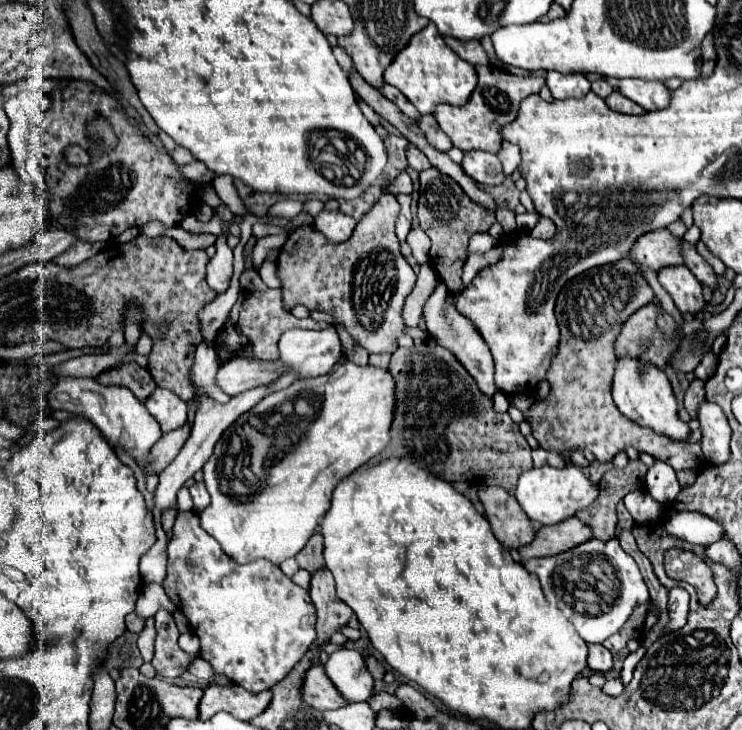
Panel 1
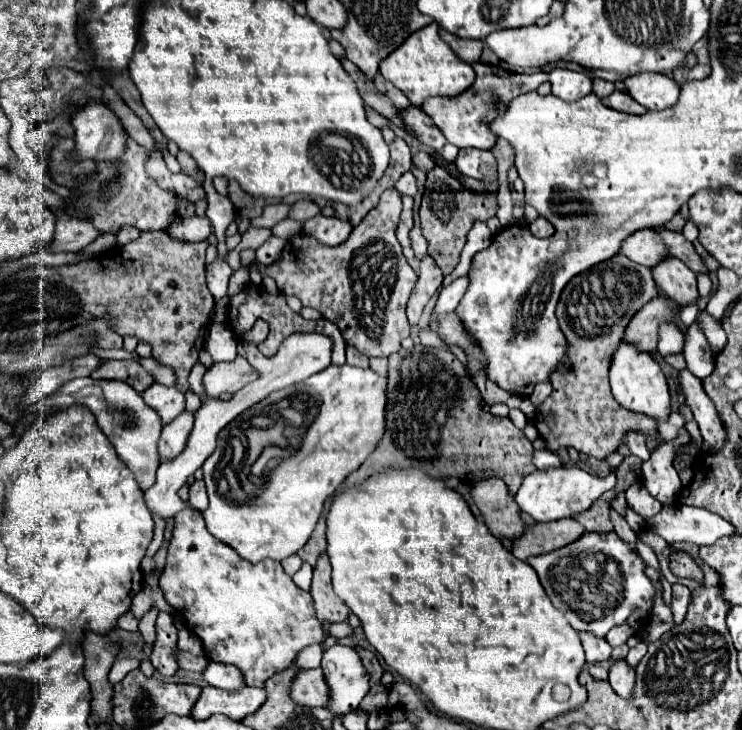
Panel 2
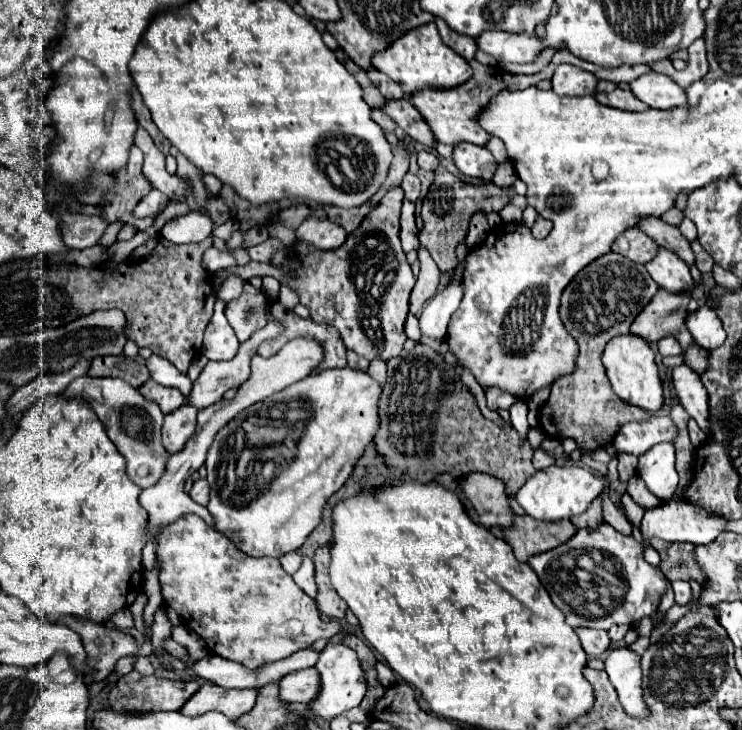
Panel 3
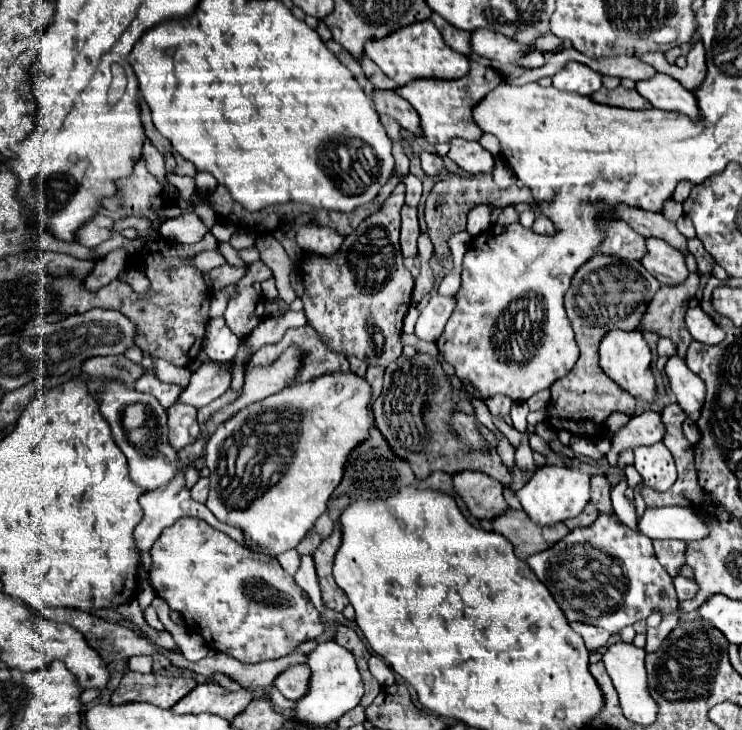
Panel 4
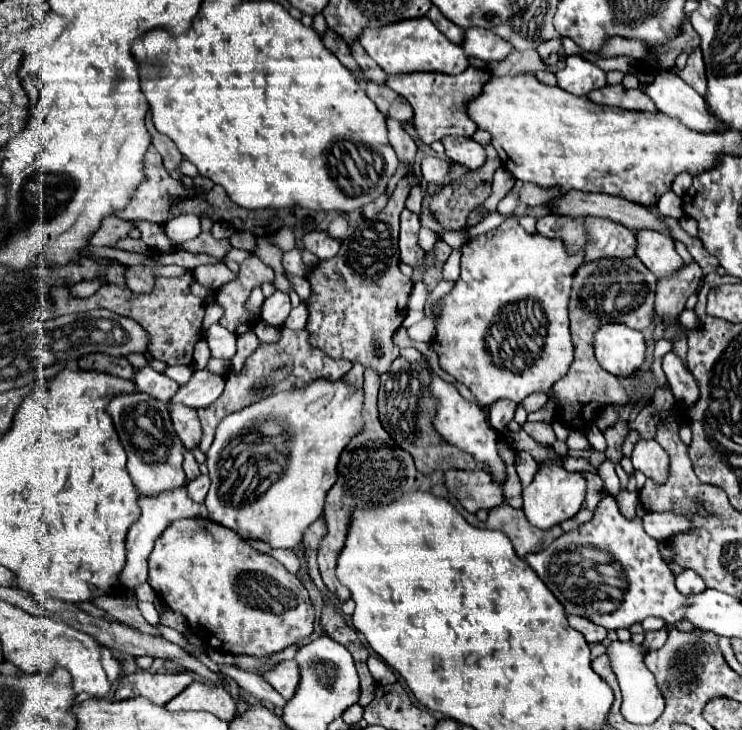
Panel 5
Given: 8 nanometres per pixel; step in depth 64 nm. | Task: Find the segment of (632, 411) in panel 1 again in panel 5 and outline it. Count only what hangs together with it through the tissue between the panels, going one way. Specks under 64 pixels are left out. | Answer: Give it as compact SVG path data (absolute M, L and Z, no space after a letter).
M602 324L592 346L600 366L614 376L630 376L644 362L642 334L622 324Z

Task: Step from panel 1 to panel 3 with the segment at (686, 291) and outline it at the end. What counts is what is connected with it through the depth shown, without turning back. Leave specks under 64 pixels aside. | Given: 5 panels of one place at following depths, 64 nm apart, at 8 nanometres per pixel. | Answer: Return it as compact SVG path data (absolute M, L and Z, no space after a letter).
M658 246L656 258L646 262L644 266L650 272L650 276L656 280L656 284L670 292L688 290L694 282L686 262L682 262L682 258L678 258L672 250L666 250L664 246Z

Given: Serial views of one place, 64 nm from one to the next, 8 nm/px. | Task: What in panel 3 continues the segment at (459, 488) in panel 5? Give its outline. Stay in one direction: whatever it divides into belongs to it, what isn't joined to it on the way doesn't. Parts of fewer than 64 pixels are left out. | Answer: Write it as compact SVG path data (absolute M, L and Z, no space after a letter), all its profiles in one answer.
M470 472L460 478L460 488L478 512L482 526L510 526L514 514L508 506L504 484L498 478L482 472Z

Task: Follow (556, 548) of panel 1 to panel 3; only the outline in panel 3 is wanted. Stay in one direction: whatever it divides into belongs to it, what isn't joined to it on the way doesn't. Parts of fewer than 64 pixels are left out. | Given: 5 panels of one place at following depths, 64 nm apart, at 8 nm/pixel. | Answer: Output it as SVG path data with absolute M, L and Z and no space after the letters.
M528 514L514 516L512 526L502 528L504 540L512 546L514 556L520 562L526 562L534 554L542 554L564 544L570 536L574 536L574 532L576 528L570 520L538 522Z

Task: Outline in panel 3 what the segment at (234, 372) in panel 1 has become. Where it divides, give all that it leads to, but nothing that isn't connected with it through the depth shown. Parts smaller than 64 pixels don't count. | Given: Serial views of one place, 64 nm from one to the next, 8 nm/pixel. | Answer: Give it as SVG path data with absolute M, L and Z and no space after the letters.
M270 320L264 328L256 330L247 341L240 344L238 353L232 360L228 360L228 362L208 362L208 364L204 366L204 370L200 372L200 376L194 380L192 392L190 392L190 396L186 398L186 402L192 404L194 408L202 410L202 408L212 406L214 402L222 400L222 396L224 396L226 390L230 390L232 386L240 386L240 384L246 380L246 376L250 376L250 358L252 358L252 354L258 350L258 346L260 346L264 340L272 338L272 336L276 338L278 334L282 334L282 330L284 330L284 324L282 324L282 322Z

